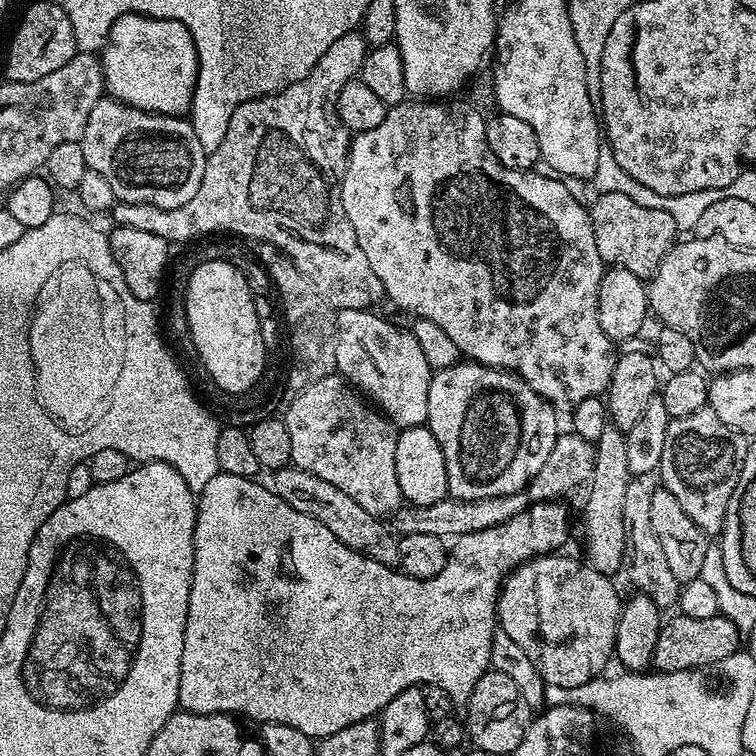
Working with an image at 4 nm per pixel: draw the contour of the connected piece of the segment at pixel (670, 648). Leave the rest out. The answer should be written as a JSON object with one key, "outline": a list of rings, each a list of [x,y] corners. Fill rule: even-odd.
{"outline":[[[719,614],[714,618],[672,615],[661,623],[658,646],[654,646],[652,668],[657,672],[691,672],[704,670],[707,664],[719,666],[741,647],[742,633],[734,626],[734,622],[730,622],[730,618]]]}

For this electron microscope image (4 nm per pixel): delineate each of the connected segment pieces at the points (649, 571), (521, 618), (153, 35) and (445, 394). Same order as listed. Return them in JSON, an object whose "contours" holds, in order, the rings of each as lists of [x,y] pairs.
{"contours":[[[[633,478],[628,482],[626,506],[622,506],[622,518],[626,522],[626,550],[622,572],[623,575],[628,575],[629,582],[636,587],[633,589],[650,598],[661,610],[672,610],[679,605],[682,581],[674,578],[670,571],[666,554],[662,550],[662,542],[658,542],[658,534],[654,534],[654,526],[650,523],[653,485],[648,483],[644,478]]],[[[564,554],[536,556],[508,573],[503,586],[500,588],[500,596],[496,599],[496,622],[499,631],[510,634],[510,639],[526,653],[526,658],[530,658],[530,662],[534,662],[534,666],[538,670],[538,674],[542,674],[545,684],[573,688],[574,686],[582,686],[586,682],[593,680],[596,676],[599,676],[613,659],[616,650],[616,631],[618,630],[618,618],[620,617],[622,607],[622,596],[616,593],[616,588],[612,585],[613,581],[609,577],[603,576],[598,570],[589,568],[587,563],[580,561],[579,564],[572,556],[560,555]]],[[[137,12],[126,14],[114,22],[108,31],[108,42],[99,53],[104,91],[111,99],[121,100],[123,104],[134,106],[138,110],[157,112],[163,116],[184,116],[192,107],[192,90],[196,86],[196,75],[200,69],[198,50],[190,30],[177,20],[150,18]]],[[[461,362],[441,372],[433,372],[426,427],[442,446],[446,458],[448,496],[453,500],[494,498],[520,492],[542,470],[542,462],[554,450],[558,435],[557,409],[544,400],[515,372],[491,368],[475,362]]]]}

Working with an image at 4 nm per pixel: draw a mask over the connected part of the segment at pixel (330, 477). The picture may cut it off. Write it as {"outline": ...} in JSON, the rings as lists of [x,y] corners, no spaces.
{"outline":[[[343,376],[318,378],[318,382],[287,401],[286,407],[282,419],[290,434],[295,467],[330,482],[376,517],[388,518],[400,509],[405,498],[402,486],[398,486],[394,462],[397,429],[383,412],[365,402]]]}

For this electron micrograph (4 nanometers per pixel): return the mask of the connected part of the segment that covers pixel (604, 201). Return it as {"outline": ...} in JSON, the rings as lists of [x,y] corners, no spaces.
{"outline":[[[602,193],[595,197],[596,201],[590,204],[592,225],[594,226],[594,242],[598,245],[598,254],[606,266],[630,270],[630,274],[641,278],[651,278],[656,273],[662,258],[677,243],[678,231],[674,219],[665,210],[654,210],[653,207],[643,207],[640,203],[626,198],[625,194]]]}

